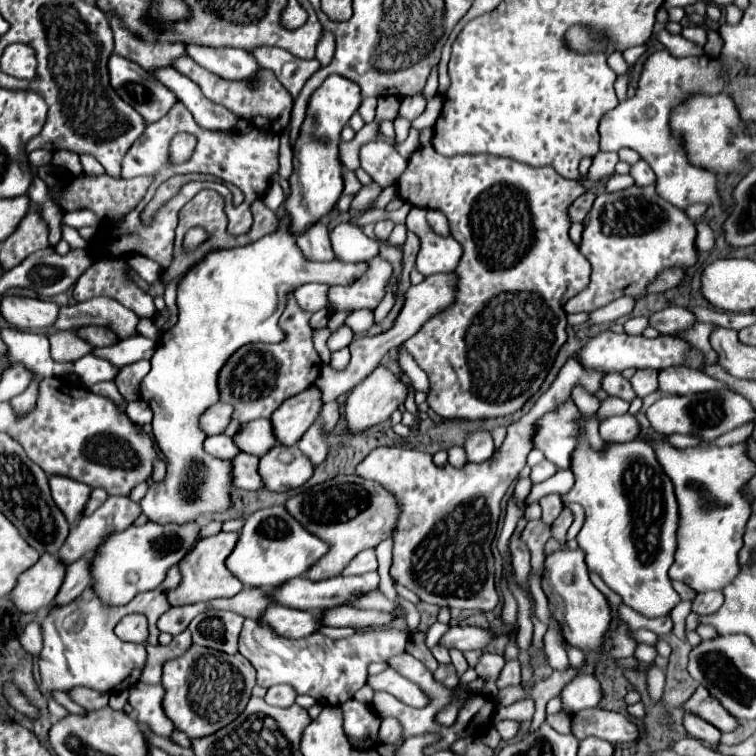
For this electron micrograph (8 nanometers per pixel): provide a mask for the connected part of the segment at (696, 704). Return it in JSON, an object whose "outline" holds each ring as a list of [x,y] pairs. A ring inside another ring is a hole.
{"outline":[[[703,685],[697,687],[697,691],[695,691],[693,697],[683,705],[683,709],[699,715],[701,719],[709,721],[711,725],[715,725],[715,727],[717,727],[719,731],[723,731],[723,733],[725,733],[725,731],[733,731],[733,729],[739,725],[739,721],[737,721],[719,701],[715,701],[715,697],[711,697],[709,691],[707,691]]]}

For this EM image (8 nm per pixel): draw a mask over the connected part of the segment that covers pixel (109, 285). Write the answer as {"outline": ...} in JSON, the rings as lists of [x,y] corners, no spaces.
{"outline":[[[101,257],[79,279],[73,288],[76,301],[82,302],[97,295],[117,299],[121,305],[133,309],[139,317],[155,317],[157,309],[151,295],[139,289],[127,273],[125,258]]]}

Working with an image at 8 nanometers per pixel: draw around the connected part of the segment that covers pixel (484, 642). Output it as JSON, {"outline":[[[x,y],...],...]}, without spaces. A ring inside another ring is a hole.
{"outline":[[[449,627],[449,631],[439,639],[439,645],[445,649],[485,649],[491,643],[491,633],[481,627]]]}

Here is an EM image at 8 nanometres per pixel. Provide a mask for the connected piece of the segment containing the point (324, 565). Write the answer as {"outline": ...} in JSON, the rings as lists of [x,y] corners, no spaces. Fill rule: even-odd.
{"outline":[[[359,475],[333,477],[331,481],[315,485],[291,497],[285,507],[305,529],[315,533],[317,537],[323,537],[323,541],[331,545],[331,553],[327,553],[327,557],[323,557],[323,561],[319,561],[319,565],[315,565],[315,569],[307,573],[307,579],[311,581],[339,575],[357,553],[375,549],[383,539],[391,539],[399,517],[397,499],[383,485],[375,485],[375,481],[367,481]]]}

